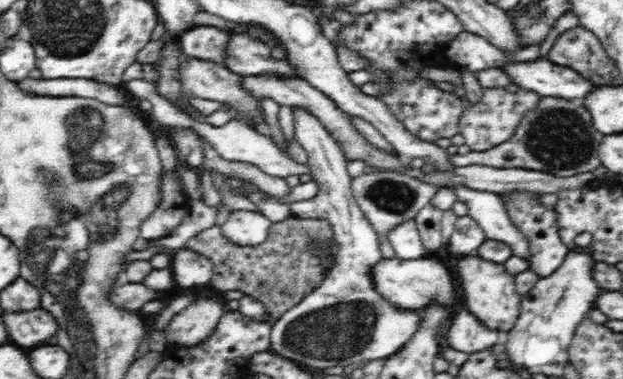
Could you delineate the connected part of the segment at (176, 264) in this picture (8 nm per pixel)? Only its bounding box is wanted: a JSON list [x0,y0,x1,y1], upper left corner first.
[169,247,214,287]

